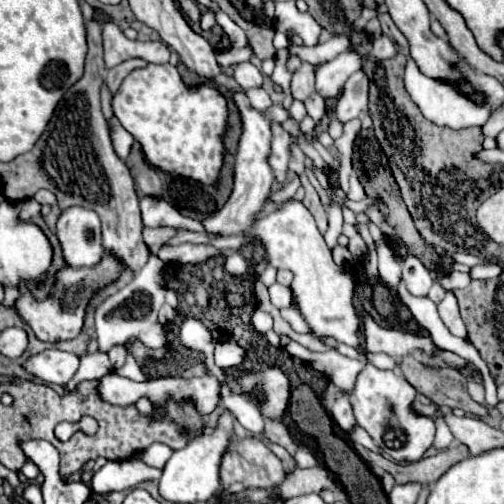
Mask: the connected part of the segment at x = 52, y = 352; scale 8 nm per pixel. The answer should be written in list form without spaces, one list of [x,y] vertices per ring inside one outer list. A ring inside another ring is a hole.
[[[47,349],[29,357],[23,365],[29,373],[37,375],[47,383],[65,385],[79,367],[79,355],[59,349]]]

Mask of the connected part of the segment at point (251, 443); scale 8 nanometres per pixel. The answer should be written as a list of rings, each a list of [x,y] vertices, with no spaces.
[[[241,439],[231,443],[221,461],[221,483],[243,483],[245,487],[275,489],[285,481],[281,459],[261,439]]]

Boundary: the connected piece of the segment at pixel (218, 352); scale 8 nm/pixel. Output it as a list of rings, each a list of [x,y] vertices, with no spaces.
[[[223,341],[223,343],[215,343],[213,357],[215,357],[217,367],[227,369],[227,367],[237,367],[243,361],[245,351],[233,341]]]

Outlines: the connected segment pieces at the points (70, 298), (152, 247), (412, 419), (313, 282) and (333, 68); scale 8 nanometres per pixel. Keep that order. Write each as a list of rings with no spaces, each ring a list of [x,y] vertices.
[[[105,251],[101,261],[93,267],[87,269],[73,269],[71,265],[67,265],[55,281],[55,295],[51,293],[45,299],[35,299],[31,295],[31,291],[27,289],[27,285],[21,281],[19,285],[19,299],[15,301],[15,313],[21,317],[23,323],[27,323],[35,337],[39,341],[45,343],[57,343],[57,341],[67,341],[67,339],[75,339],[85,323],[85,315],[87,315],[87,307],[89,301],[93,299],[93,295],[97,295],[101,289],[105,289],[107,285],[115,283],[119,279],[119,275],[125,271],[125,263],[119,261],[117,257],[113,257],[113,253]]]
[[[157,227],[157,229],[143,229],[143,237],[145,237],[145,243],[147,243],[147,247],[149,247],[149,251],[153,253],[153,255],[157,255],[159,253],[159,249],[171,239],[171,237],[175,237],[175,229],[171,229],[171,227]]]
[[[367,365],[359,373],[351,395],[357,423],[375,439],[375,443],[381,447],[381,455],[397,463],[417,461],[433,445],[435,423],[431,417],[421,417],[421,413],[413,409],[415,399],[417,389],[413,389],[413,385],[409,385],[409,381],[405,381],[401,373],[383,371],[373,365]]]
[[[285,201],[281,203],[281,209],[261,215],[255,221],[251,233],[265,241],[269,263],[275,269],[293,271],[293,283],[291,283],[293,307],[301,313],[301,317],[309,325],[311,335],[317,339],[331,337],[337,343],[359,347],[357,331],[363,319],[353,303],[355,279],[349,271],[345,271],[333,261],[331,251],[307,207],[301,201]]]
[[[345,51],[337,55],[333,61],[323,63],[315,73],[317,83],[315,89],[323,99],[335,99],[343,89],[349,75],[361,69],[361,57],[355,51]]]

